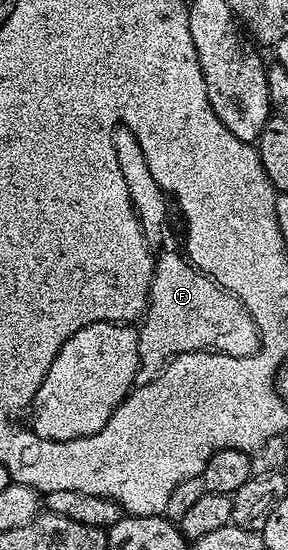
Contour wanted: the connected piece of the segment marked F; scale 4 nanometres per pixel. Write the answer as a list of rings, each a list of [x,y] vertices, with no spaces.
[[[165,251],[156,256],[149,290],[149,308],[145,310],[139,323],[139,369],[135,373],[134,388],[147,385],[159,375],[176,355],[192,351],[217,351],[220,355],[229,355],[233,359],[250,359],[261,347],[261,338],[257,332],[251,313],[230,291],[225,291],[209,275],[198,271],[184,254],[176,255]]]

